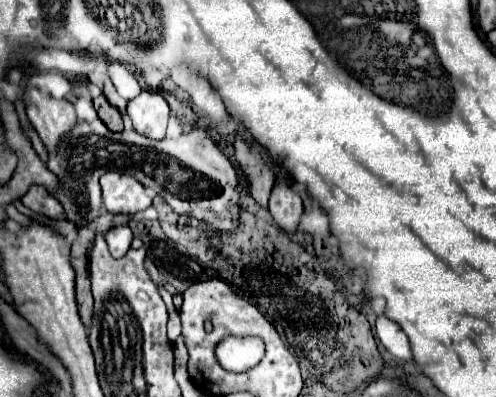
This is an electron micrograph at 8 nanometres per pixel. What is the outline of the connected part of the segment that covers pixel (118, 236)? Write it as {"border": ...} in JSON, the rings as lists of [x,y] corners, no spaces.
{"border":[[[114,226],[104,236],[106,236],[106,242],[108,242],[110,254],[114,258],[122,258],[128,252],[130,242],[132,242],[132,230],[128,226]]]}

